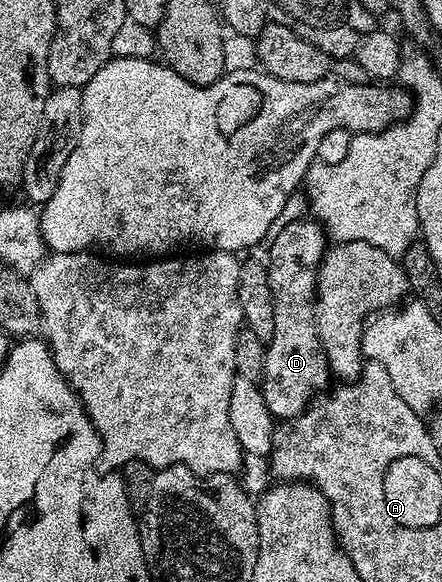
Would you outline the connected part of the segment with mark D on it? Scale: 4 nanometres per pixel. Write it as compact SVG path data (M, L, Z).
M307 219L290 221L280 233L277 231L271 237L272 245L270 245L271 240L267 245L269 248L266 267L274 302L274 334L266 342L264 350L266 362L262 377L262 391L270 414L280 422L288 422L292 417L299 416L313 403L312 395L320 391L323 393L329 387L328 380L330 381L328 359L316 329L316 278L320 274L320 263L324 261L326 229L315 219Z

